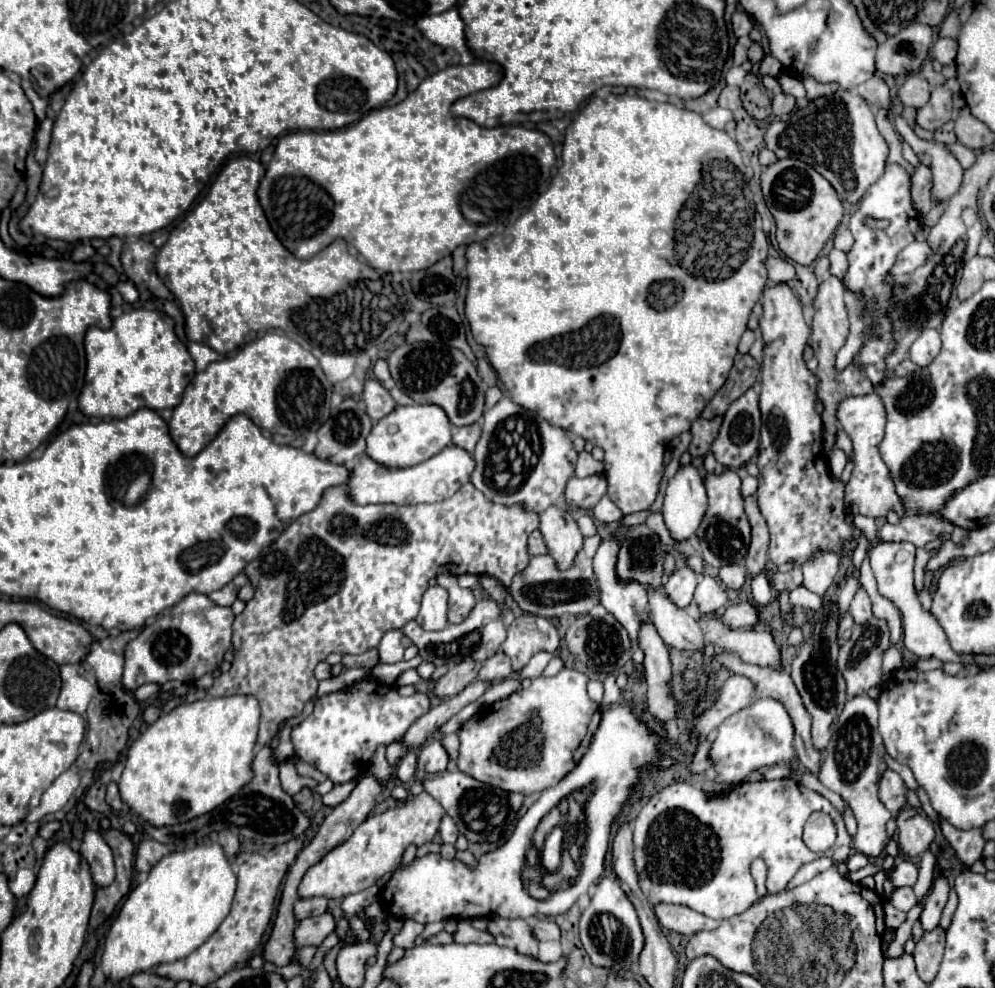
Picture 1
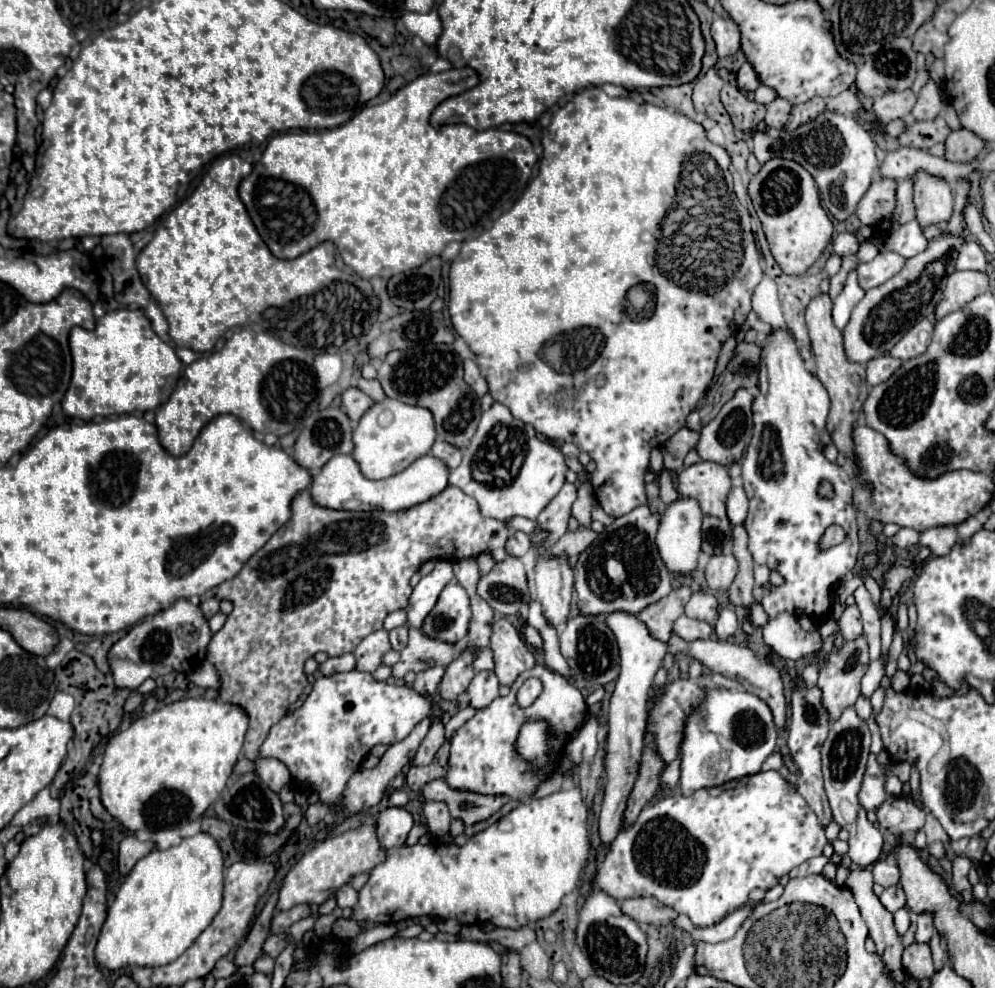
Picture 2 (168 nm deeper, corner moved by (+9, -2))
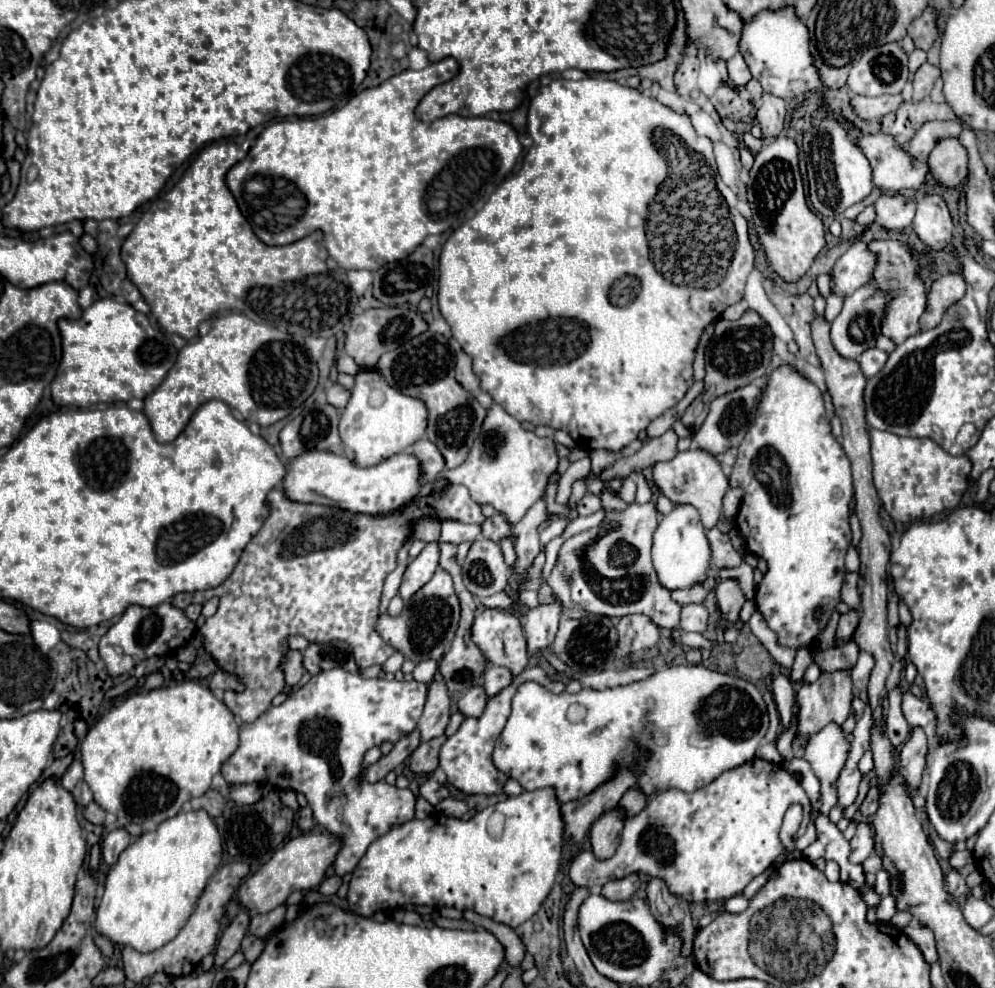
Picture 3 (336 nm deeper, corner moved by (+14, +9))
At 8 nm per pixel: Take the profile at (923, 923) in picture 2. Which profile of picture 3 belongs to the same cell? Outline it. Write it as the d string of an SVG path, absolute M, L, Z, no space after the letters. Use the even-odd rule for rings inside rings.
M917 923L905 927L903 931L905 931L905 935L907 935L913 943L917 943L917 947L921 949L925 961L927 961L929 965L933 965L933 963L937 961L937 951L935 951L933 933L931 933L927 927L921 927L921 925L917 925Z

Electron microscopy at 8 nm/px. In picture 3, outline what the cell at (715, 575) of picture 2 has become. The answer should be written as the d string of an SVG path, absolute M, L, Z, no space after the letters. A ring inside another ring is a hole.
M711 527L707 531L711 549L713 549L713 565L717 567L739 567L745 561L745 553L737 551L731 545L729 535L721 533L717 527Z

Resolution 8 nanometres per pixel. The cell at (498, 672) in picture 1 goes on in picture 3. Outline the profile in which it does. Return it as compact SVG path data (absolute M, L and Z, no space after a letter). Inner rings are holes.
M473 687L459 699L457 707L463 713L463 717L481 717L485 703L487 703L487 695L483 687Z

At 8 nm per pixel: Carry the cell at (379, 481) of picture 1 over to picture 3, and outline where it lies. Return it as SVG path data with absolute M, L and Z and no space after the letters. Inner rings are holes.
M311 449L289 461L287 475L283 477L283 491L287 499L297 503L317 503L315 499L319 499L323 503L329 501L329 505L349 513L389 515L413 501L421 489L419 475L421 471L417 471L417 459L413 459L411 453L399 453L385 459L383 463L361 469L347 457Z

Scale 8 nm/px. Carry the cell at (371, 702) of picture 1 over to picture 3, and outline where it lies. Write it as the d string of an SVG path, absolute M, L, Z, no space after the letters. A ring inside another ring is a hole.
M341 667L313 675L279 707L269 707L253 723L241 723L241 743L223 763L221 775L229 785L269 783L307 797L313 819L341 839L335 873L351 873L369 843L389 827L415 817L415 795L395 785L373 785L363 779L363 755L385 741L409 735L423 713L427 685L417 681L363 679Z

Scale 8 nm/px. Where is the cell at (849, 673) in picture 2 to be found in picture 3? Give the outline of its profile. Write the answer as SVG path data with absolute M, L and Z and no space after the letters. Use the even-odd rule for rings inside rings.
M849 671L821 673L821 677L815 683L801 685L797 691L797 705L799 705L797 737L809 739L829 723L841 727L851 713L851 701L853 701L853 683L849 679Z

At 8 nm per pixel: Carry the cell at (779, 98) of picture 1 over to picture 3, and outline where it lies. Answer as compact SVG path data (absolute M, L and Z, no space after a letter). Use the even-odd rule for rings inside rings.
M763 93L759 109L757 109L757 121L761 125L763 139L777 137L783 131L785 113L787 113L787 109L785 109L785 101L781 97Z

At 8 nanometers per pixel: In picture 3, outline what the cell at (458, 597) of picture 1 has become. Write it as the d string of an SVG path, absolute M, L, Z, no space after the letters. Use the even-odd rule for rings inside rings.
M437 569L435 575L427 585L423 585L403 607L403 611L397 617L391 617L389 613L383 613L377 623L377 631L383 635L383 639L393 637L389 643L409 661L415 665L421 659L441 659L443 653L449 649L453 635L457 631L459 623L459 599L453 589L451 575L443 569Z

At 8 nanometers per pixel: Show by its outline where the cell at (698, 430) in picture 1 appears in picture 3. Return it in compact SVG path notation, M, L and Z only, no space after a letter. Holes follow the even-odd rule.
M669 429L661 437L655 437L655 439L647 441L635 455L623 457L617 463L605 467L599 473L599 479L601 481L621 479L621 477L627 477L631 473L637 473L641 469L653 467L653 463L657 463L657 461L669 461L669 459L673 459L673 455L677 453L677 439L679 437L675 435L675 431Z

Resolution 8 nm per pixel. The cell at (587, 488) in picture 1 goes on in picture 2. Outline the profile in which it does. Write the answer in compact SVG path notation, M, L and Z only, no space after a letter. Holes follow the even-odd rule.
M564 482L562 490L550 500L550 504L536 518L538 526L548 530L546 548L550 548L568 530L568 520L572 516L570 510L572 510L574 500L576 500L576 484Z

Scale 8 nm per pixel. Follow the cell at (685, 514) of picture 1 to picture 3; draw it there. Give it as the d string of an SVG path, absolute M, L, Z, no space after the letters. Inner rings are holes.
M675 507L669 515L661 519L653 537L653 567L657 567L655 571L659 575L659 583L667 591L701 585L707 579L709 565L711 547L697 511L693 511L693 507Z

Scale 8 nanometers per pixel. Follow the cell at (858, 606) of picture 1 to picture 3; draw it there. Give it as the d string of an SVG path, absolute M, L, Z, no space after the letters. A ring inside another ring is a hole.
M849 611L847 615L839 617L839 625L835 631L835 647L841 647L845 641L851 639L851 635L857 629L857 623L859 623L859 613L855 611Z

